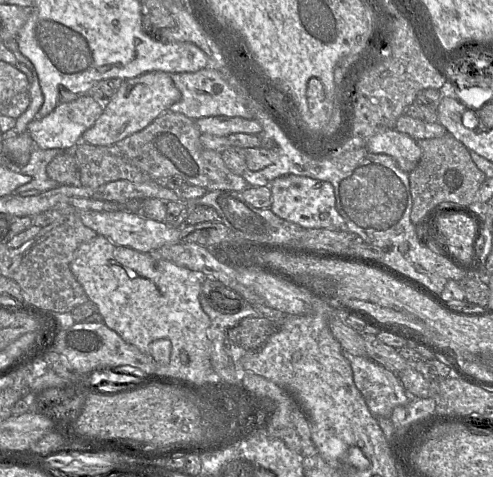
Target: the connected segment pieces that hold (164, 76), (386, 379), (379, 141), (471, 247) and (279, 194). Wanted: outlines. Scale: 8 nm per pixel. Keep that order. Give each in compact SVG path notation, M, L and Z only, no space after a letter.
M151 71L122 80L118 91L110 98L96 122L83 133L80 142L95 146L112 146L143 130L158 116L170 111L170 107L181 99L181 92L175 86L170 73L164 71Z
M345 350L344 355L350 362L355 385L375 417L390 417L394 408L410 401L396 373L367 356L355 356Z
M395 128L381 131L369 138L366 148L371 153L391 156L399 168L407 173L417 166L422 156L417 141Z
M463 213L442 215L438 227L447 239L450 251L468 265L476 262L476 221Z
M288 174L274 179L269 187L272 196L270 209L278 217L298 224L304 229L346 230L345 220L336 209L334 188L331 183Z

